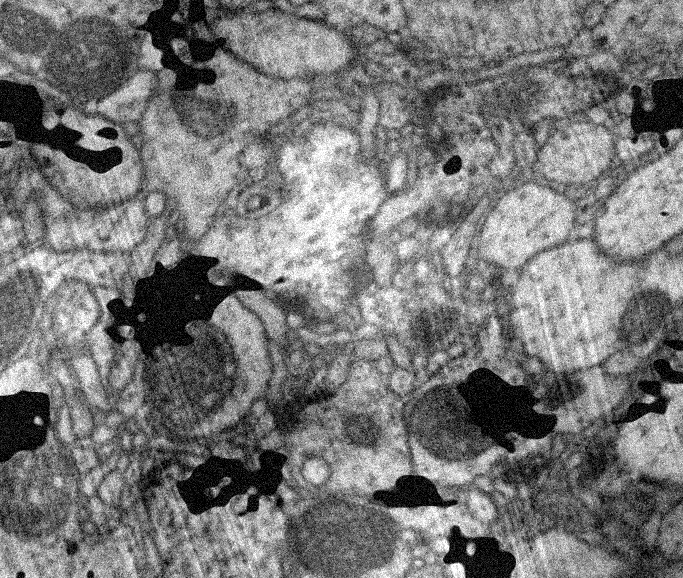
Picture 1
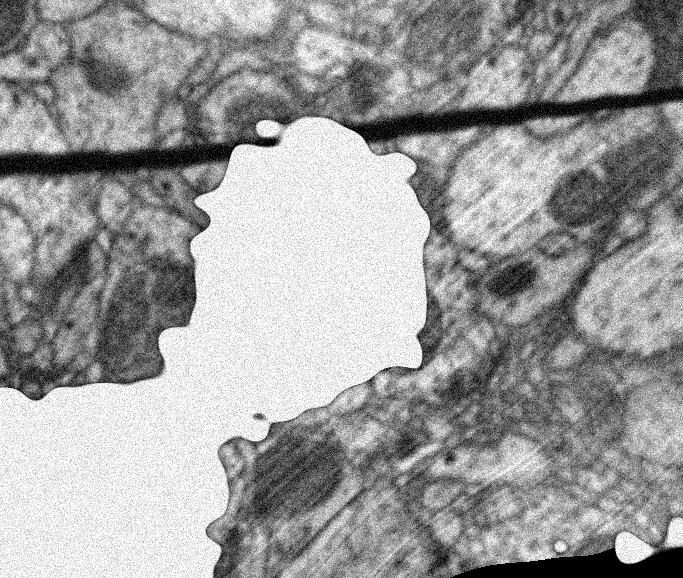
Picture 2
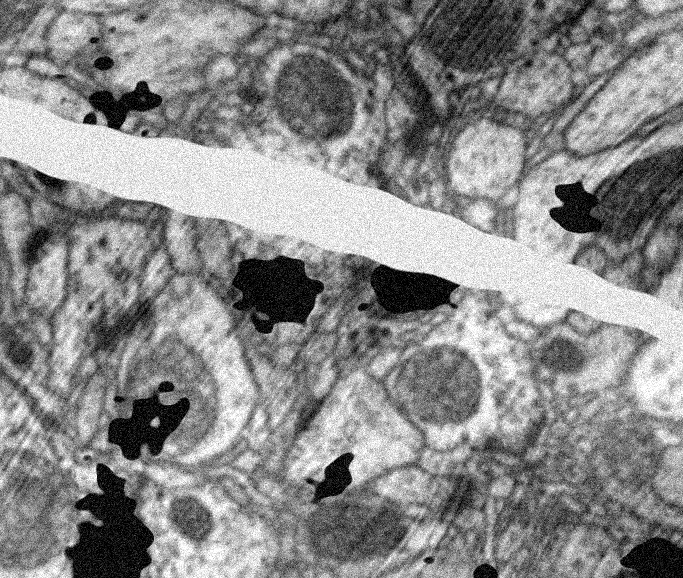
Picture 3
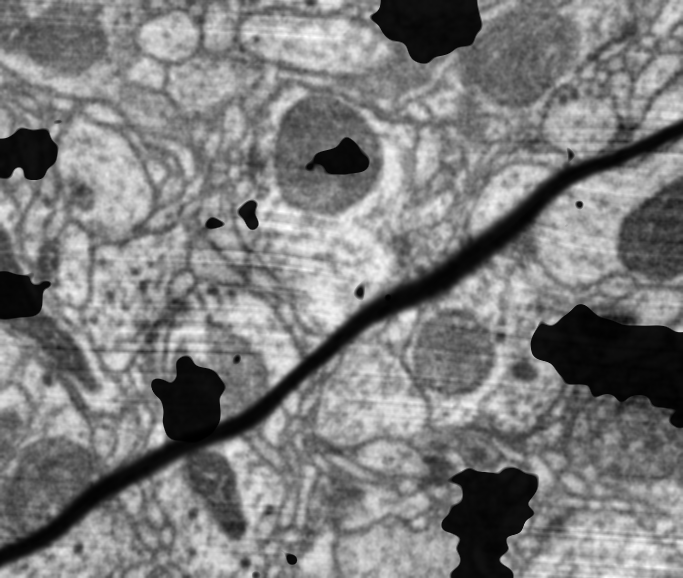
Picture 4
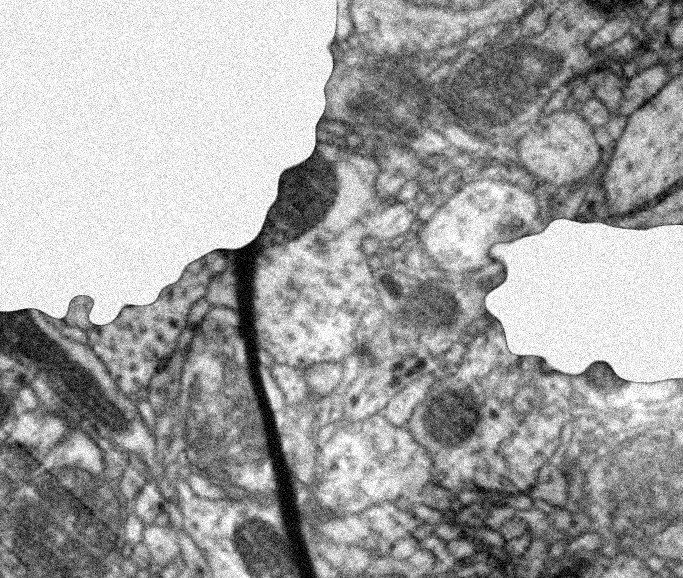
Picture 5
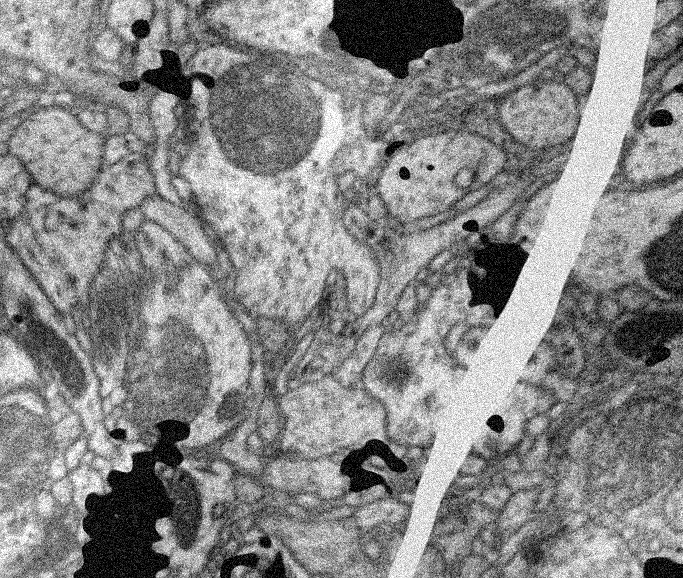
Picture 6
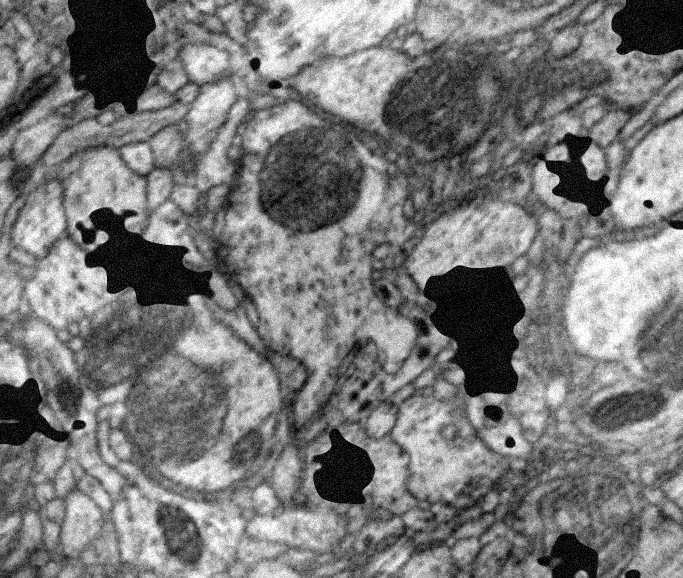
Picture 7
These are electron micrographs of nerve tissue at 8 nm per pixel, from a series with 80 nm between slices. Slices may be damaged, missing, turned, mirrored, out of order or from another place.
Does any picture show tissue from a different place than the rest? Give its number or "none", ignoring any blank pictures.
none

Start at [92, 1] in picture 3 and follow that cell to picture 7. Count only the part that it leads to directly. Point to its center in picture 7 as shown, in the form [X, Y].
[206, 64]

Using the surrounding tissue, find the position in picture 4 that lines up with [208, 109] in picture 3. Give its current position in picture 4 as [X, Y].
[221, 174]

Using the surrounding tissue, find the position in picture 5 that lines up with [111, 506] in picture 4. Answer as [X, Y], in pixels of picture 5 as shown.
[154, 573]

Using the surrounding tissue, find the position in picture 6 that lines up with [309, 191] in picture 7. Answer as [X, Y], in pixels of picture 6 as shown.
[265, 131]

